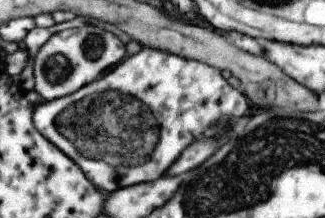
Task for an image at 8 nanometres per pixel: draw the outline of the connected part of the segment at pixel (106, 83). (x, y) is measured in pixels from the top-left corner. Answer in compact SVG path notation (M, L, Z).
M141 47L138 52L126 57L109 71L106 71L106 74L100 76L98 80L94 80L94 82L82 86L82 88L79 88L76 92L56 98L56 100L43 101L35 104L32 111L32 124L34 124L36 130L40 132L48 142L52 142L62 154L65 154L72 160L84 173L84 176L86 176L98 190L110 194L114 192L114 190L126 186L148 182L148 180L156 180L156 178L162 176L162 174L166 172L166 168L178 158L178 155L182 152L182 148L186 148L188 144L192 144L192 142L196 142L196 140L200 140L200 137L206 135L208 126L212 126L214 122L222 120L224 116L234 116L234 118L238 118L238 116L242 116L242 114L246 112L246 108L248 108L246 96L230 86L226 79L221 76L220 70L217 68L196 60L182 58L160 50L154 50L154 48Z

